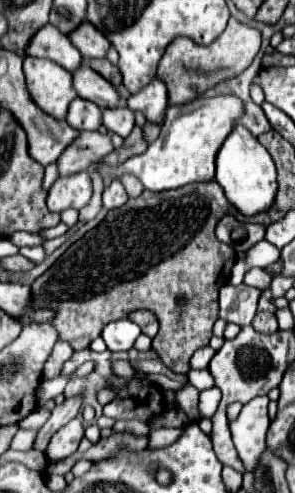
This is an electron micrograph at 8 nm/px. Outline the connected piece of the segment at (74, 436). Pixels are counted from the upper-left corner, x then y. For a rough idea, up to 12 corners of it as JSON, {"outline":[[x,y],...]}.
{"outline":[[73,418],[51,438],[47,460],[63,460],[79,448],[83,422]]}

